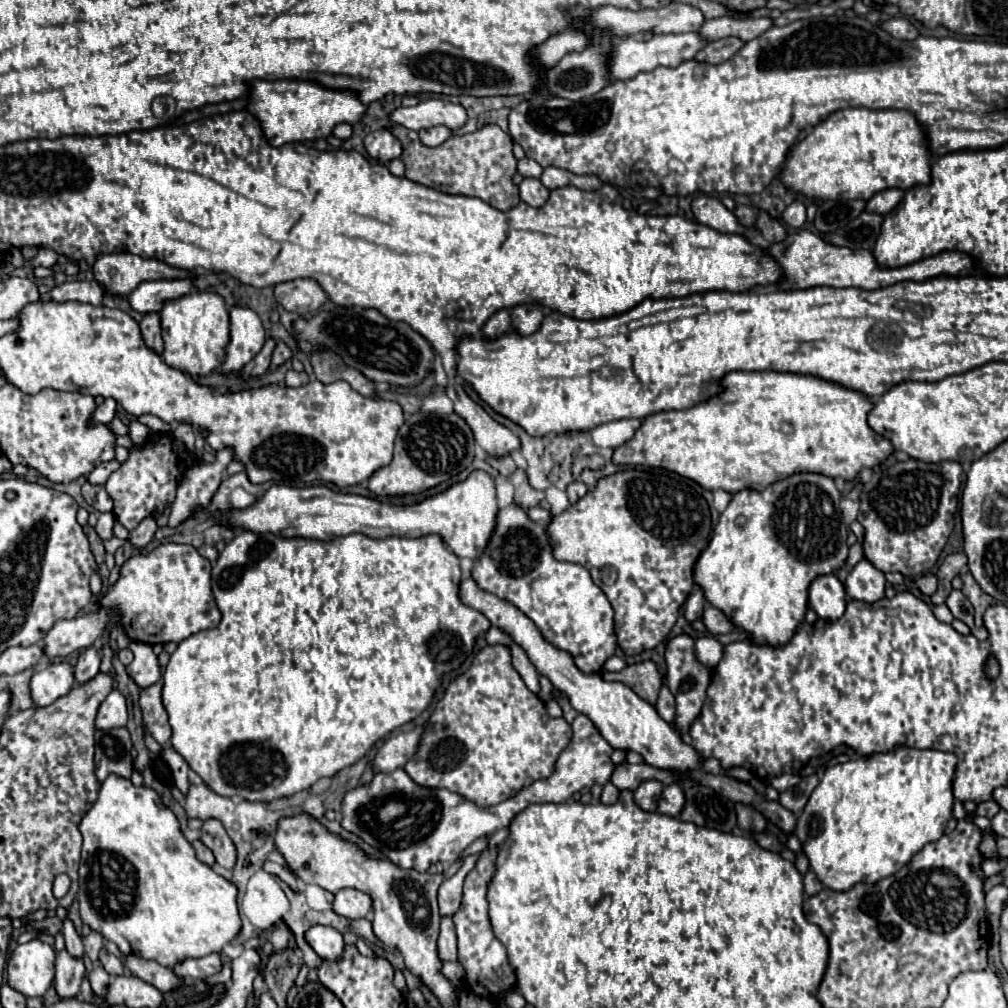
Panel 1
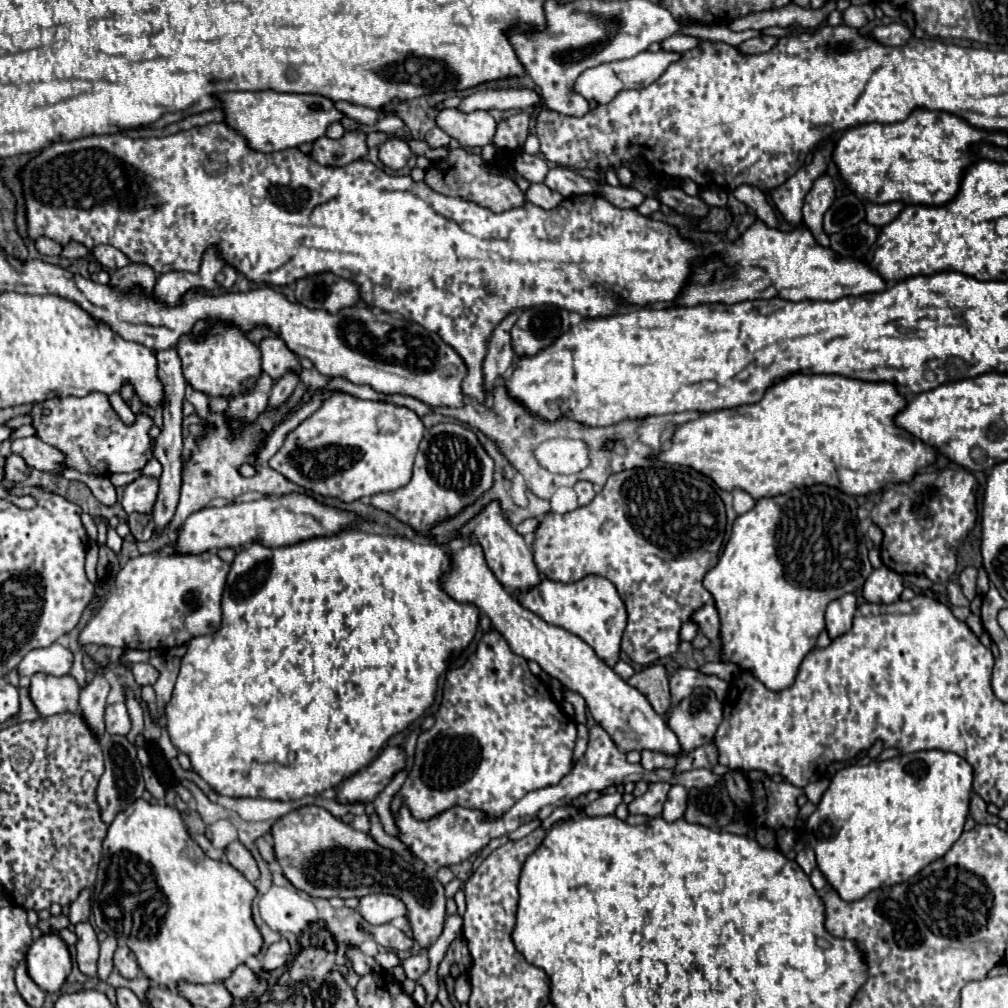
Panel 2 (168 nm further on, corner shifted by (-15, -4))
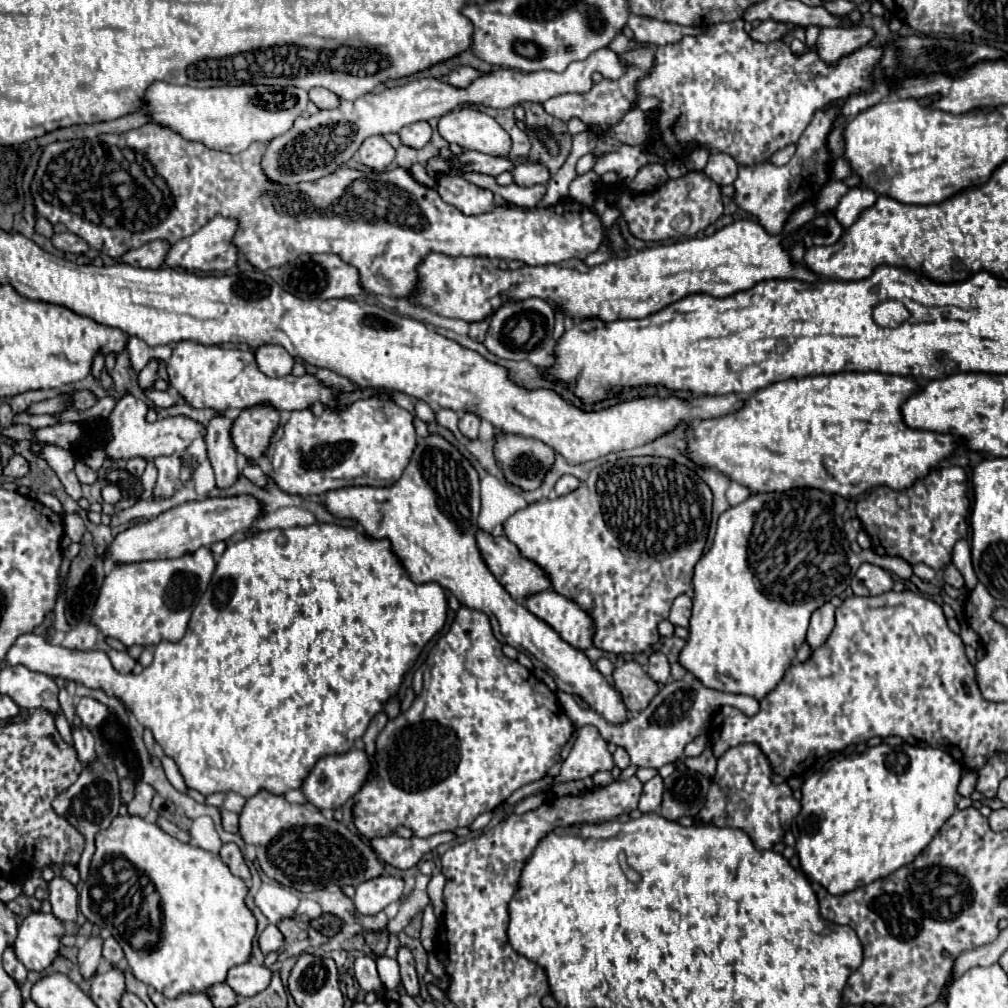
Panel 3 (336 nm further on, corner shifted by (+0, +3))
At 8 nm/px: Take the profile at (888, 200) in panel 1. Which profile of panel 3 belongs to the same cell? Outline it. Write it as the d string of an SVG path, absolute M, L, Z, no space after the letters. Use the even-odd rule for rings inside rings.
M853 187L849 189L849 193L845 197L841 197L841 201L837 203L837 209L833 211L833 215L837 217L837 221L841 221L841 227L849 227L853 225L853 221L859 217L859 213L867 207L871 207L875 203L875 193L871 189L863 189L863 187Z

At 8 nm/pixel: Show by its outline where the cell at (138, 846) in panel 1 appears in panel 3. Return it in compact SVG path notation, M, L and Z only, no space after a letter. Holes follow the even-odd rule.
M115 817L113 823L97 833L95 837L95 845L97 845L97 851L91 859L91 869L89 869L89 879L85 883L81 883L81 889L79 889L79 909L83 911L83 915L95 923L95 925L101 925L105 929L111 931L111 935L119 941L119 945L123 947L125 951L125 957L127 957L127 963L133 971L133 975L143 981L145 985L151 985L153 989L157 989L159 993L163 993L165 997L173 999L173 997L179 997L181 993L205 993L209 987L213 987L215 983L225 983L225 977L227 977L227 971L235 965L241 965L241 963L247 963L249 957L251 957L251 951L253 951L253 937L255 937L255 929L257 929L257 921L253 917L253 913L247 909L245 905L245 897L247 897L247 885L243 883L243 879L235 877L229 867L221 861L219 855L215 853L209 853L205 849L199 849L199 847L191 847L189 843L181 843L177 841L175 837L167 835L165 831L161 831L155 823L147 823L145 819L141 817Z

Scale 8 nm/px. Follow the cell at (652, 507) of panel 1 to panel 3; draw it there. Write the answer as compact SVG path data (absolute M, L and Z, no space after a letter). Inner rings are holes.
M629 457L629 459L617 459L617 461L609 461L609 463L595 467L589 473L589 479L585 483L581 483L579 489L571 491L569 495L557 497L553 501L549 501L549 499L537 501L537 503L527 505L525 509L519 509L503 523L503 531L505 531L505 537L517 545L519 553L525 559L535 561L549 575L553 589L559 595L577 603L583 611L587 611L591 615L591 619L595 623L593 647L597 647L601 651L609 651L609 653L641 653L641 651L649 651L659 641L657 623L669 617L673 599L681 593L687 593L693 587L693 583L691 583L693 567L701 559L703 549L705 549L707 531L709 531L709 523L711 523L711 503L713 503L713 495L711 495L709 485L687 465L679 465L679 463L675 463L671 459L663 459L663 457Z

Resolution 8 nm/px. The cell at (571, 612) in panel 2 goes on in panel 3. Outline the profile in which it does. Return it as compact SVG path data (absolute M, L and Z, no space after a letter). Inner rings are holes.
M541 591L525 601L525 607L551 625L561 639L575 649L591 647L591 635L595 631L591 617L573 601L565 599L557 591Z

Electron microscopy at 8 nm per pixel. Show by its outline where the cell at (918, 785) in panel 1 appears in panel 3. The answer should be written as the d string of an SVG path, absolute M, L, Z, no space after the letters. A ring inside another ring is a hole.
M881 743L869 747L863 755L829 761L823 771L811 775L801 787L801 813L795 819L795 851L805 877L823 885L831 895L841 895L883 879L911 863L955 813L959 779L961 765L949 753L907 743L899 747Z

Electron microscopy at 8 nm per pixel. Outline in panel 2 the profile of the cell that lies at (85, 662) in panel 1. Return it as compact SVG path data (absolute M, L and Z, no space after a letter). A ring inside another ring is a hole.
M100 672L94 674L92 680L80 692L82 716L96 736L104 734L104 710L106 710L108 692L110 692L110 684Z

